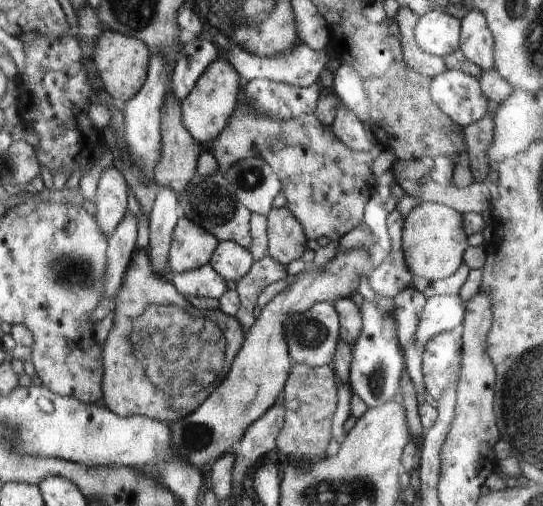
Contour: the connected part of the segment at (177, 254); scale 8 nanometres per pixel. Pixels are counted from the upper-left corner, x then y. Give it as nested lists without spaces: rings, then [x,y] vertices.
[[[181,217],[174,227],[167,266],[175,275],[202,268],[212,260],[219,244],[209,231]]]

